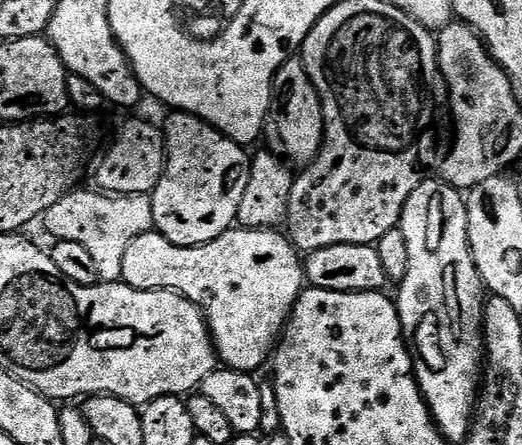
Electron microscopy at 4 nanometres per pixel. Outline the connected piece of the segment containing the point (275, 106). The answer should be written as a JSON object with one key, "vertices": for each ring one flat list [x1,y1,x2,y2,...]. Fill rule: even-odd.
{"vertices":[[300,58,286,60,277,72,263,140,269,143,266,144,268,151,293,166,308,166,321,152,321,145,325,143,325,111,317,87,305,69,304,60]]}

